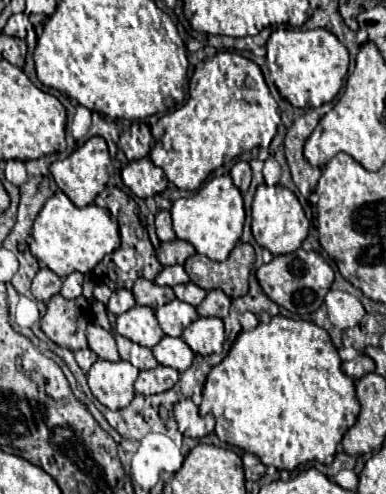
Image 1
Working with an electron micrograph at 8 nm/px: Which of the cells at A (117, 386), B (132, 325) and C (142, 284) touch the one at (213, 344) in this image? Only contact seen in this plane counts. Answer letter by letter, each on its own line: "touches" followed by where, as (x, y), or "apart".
A: apart
B: apart
C: apart

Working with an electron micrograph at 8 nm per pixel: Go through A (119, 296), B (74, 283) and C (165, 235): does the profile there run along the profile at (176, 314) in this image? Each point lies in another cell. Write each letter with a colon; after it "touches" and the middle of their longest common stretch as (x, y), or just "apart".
A: apart
B: apart
C: apart

